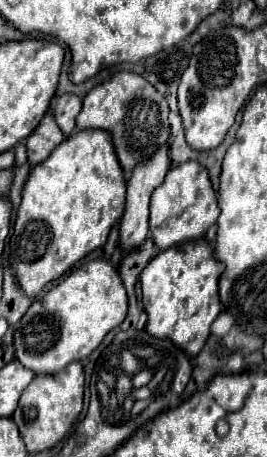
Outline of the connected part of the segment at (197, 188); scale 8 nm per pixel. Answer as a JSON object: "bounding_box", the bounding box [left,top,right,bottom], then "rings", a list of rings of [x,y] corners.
{"bounding_box":[150,161,220,249],"rings":[[[186,161],[172,167],[164,183],[152,193],[150,201],[150,233],[158,249],[168,249],[176,243],[200,239],[206,229],[216,223],[220,207],[216,203],[216,193],[210,187],[210,177],[206,167],[196,161]]]}

